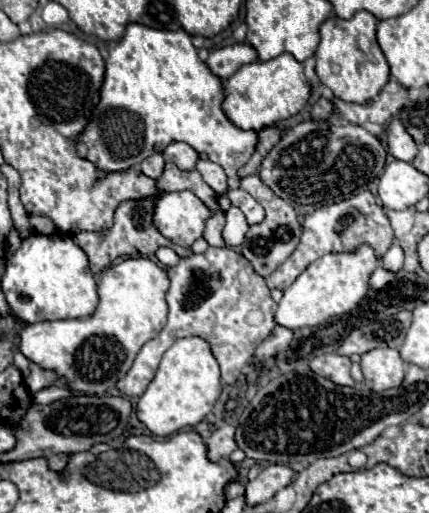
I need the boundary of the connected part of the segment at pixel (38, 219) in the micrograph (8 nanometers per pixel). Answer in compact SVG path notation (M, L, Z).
M30 215L30 229L34 233L42 233L42 235L54 235L58 229L52 223L50 217L46 215Z

